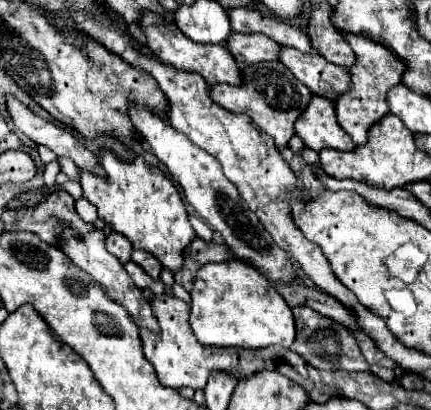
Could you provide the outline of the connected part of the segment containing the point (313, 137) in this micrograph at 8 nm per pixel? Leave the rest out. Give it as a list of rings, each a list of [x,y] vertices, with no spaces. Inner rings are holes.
[[[321,96],[311,98],[311,104],[303,110],[303,116],[299,116],[299,120],[295,122],[295,132],[303,138],[305,146],[313,148],[315,152],[323,148],[335,150],[355,148],[353,140],[337,124],[333,100]]]

